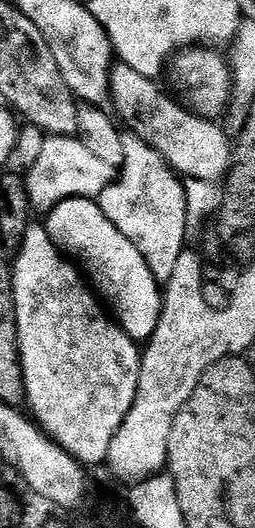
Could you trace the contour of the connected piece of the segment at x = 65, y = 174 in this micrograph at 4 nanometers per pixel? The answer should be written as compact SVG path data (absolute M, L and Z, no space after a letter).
M49 136L42 147L42 155L38 155L38 163L34 163L32 169L27 170L26 180L29 193L29 203L33 210L41 209L41 214L48 214L58 203L66 199L75 197L86 197L89 199L98 199L106 187L110 187L118 176L118 170L109 167L103 159L97 159L86 147L86 143L80 141L79 136L75 137L54 137Z

